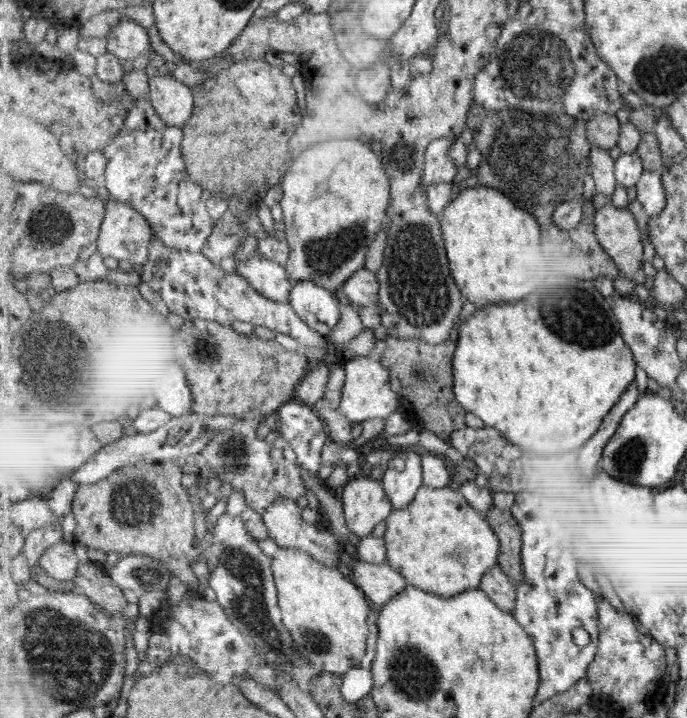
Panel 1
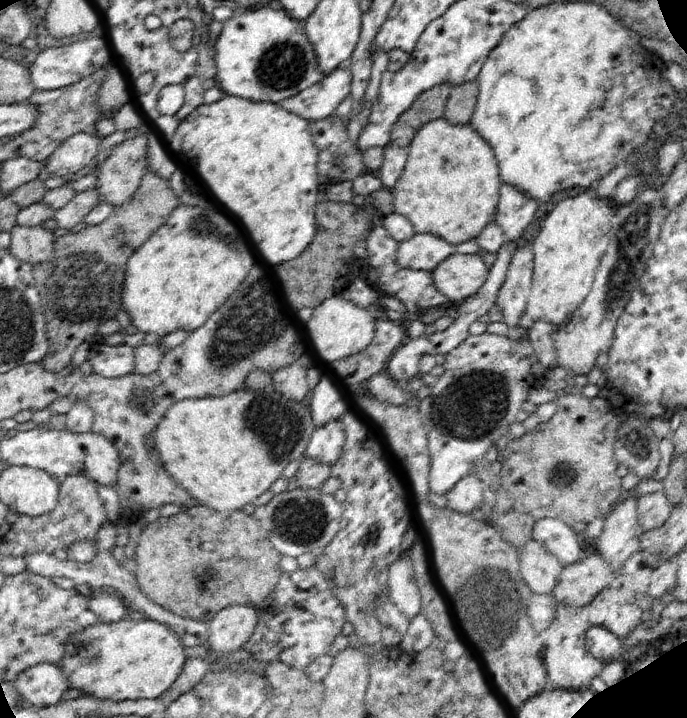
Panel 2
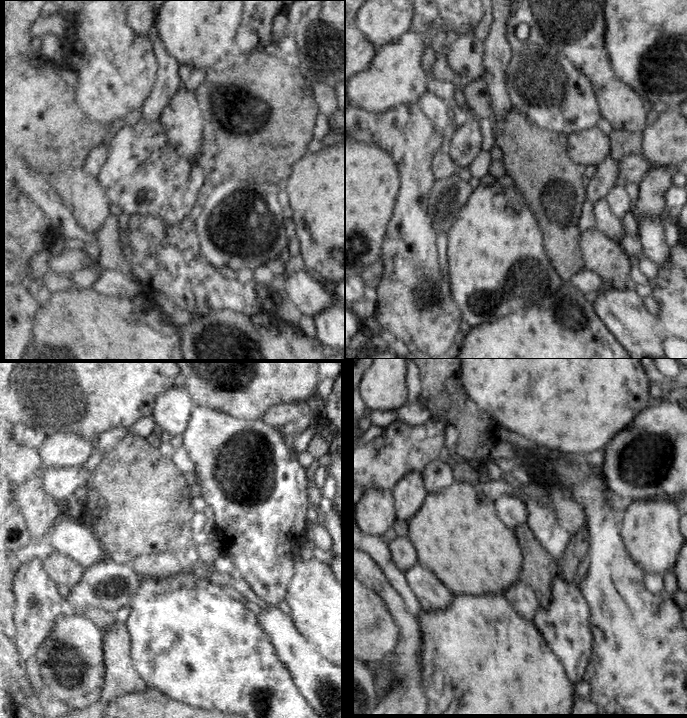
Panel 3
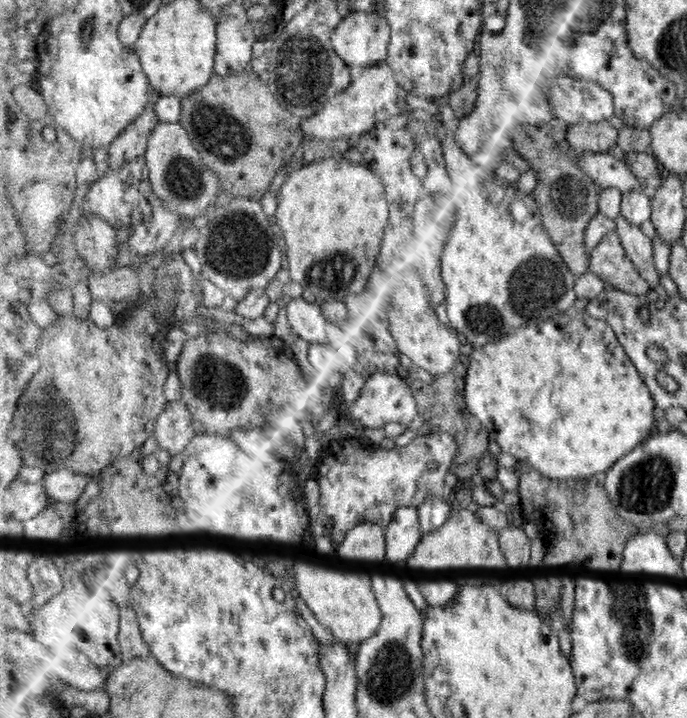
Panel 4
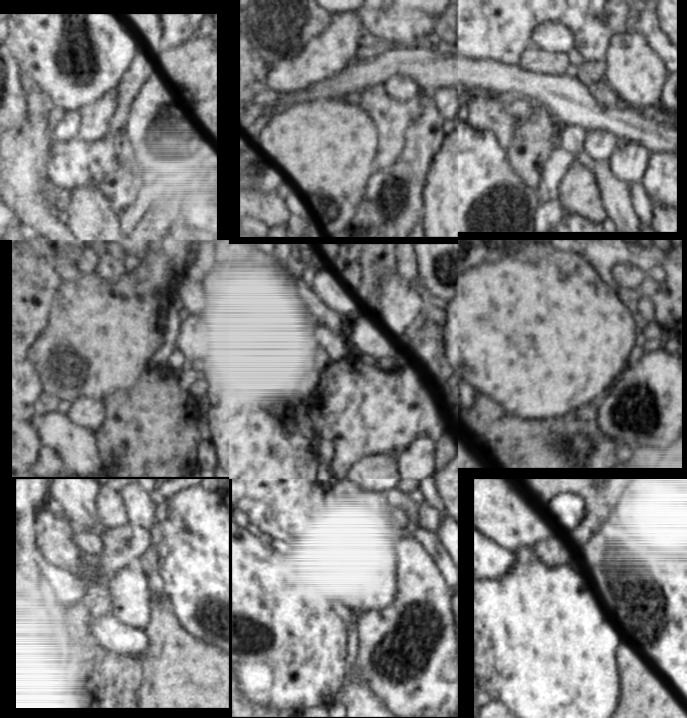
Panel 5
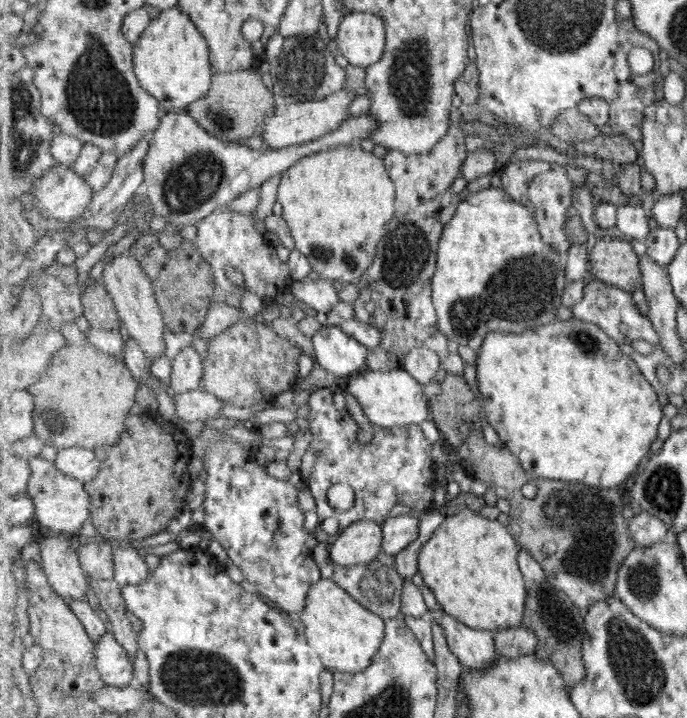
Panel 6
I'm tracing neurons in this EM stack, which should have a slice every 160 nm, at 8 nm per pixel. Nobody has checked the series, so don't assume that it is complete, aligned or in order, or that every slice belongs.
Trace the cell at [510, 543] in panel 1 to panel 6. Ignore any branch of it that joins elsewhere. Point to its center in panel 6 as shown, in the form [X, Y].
[560, 624]

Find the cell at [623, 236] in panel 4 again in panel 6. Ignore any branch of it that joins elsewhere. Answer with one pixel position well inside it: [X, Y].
[662, 305]

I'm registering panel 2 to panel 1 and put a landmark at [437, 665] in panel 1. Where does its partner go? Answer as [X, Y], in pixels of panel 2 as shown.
[560, 130]

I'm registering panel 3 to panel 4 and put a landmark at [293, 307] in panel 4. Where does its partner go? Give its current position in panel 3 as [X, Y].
[304, 285]

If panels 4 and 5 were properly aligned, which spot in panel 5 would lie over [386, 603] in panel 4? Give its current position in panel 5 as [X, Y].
[402, 567]

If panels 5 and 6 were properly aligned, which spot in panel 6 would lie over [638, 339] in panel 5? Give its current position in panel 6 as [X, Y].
[659, 413]

